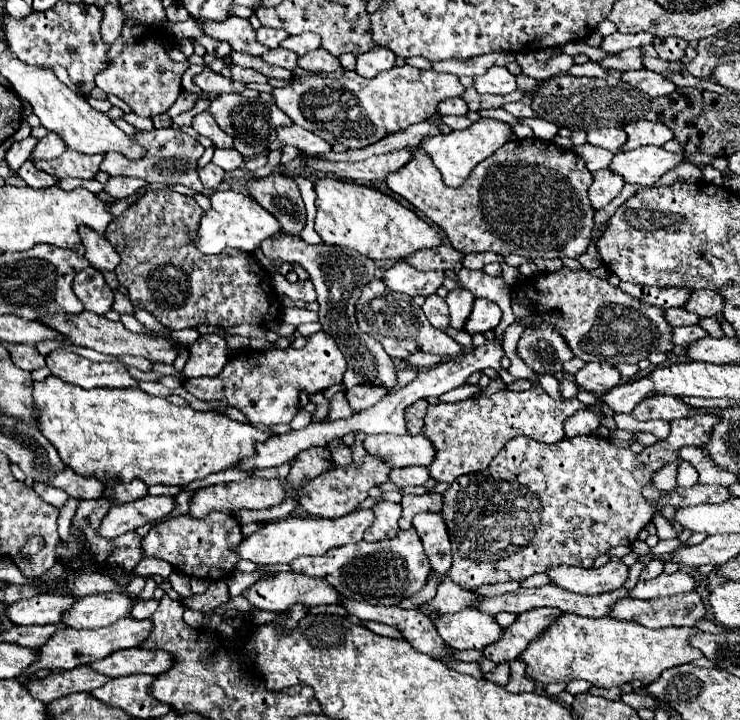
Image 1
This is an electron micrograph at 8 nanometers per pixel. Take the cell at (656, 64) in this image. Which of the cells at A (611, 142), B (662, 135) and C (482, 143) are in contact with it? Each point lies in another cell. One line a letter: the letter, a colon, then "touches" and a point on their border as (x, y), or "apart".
A: apart
B: apart
C: apart

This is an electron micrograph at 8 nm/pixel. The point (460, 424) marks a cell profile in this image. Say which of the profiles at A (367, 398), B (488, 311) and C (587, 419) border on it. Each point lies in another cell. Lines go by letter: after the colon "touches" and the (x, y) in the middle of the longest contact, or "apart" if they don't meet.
A: apart
B: apart
C: touches (569, 417)

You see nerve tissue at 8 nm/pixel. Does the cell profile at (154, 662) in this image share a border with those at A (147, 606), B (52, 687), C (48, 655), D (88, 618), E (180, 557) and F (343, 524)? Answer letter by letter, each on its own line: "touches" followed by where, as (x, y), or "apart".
A: apart
B: touches (99, 672)
C: touches (114, 651)
D: apart
E: apart
F: apart

